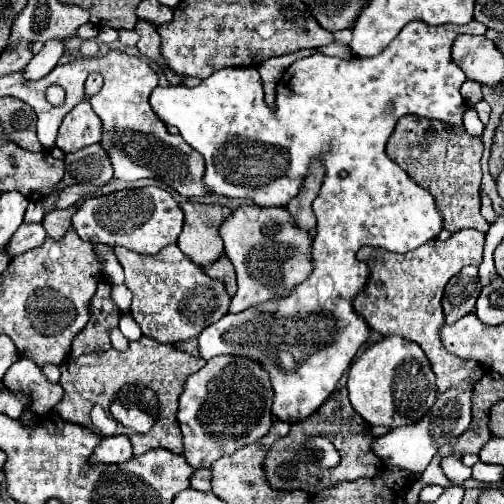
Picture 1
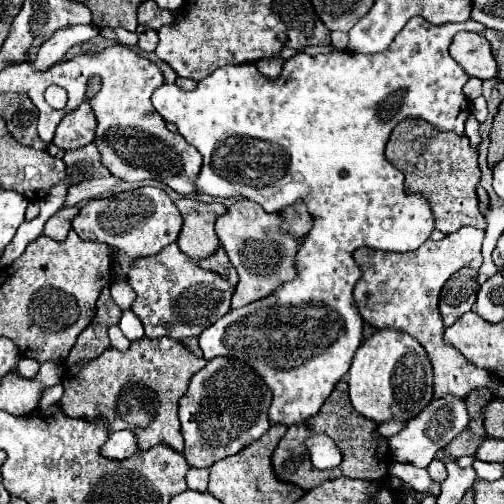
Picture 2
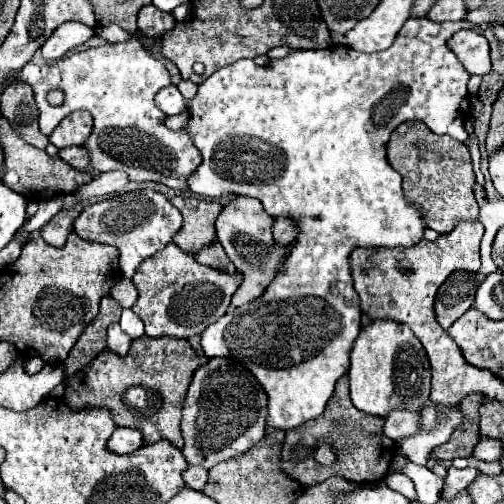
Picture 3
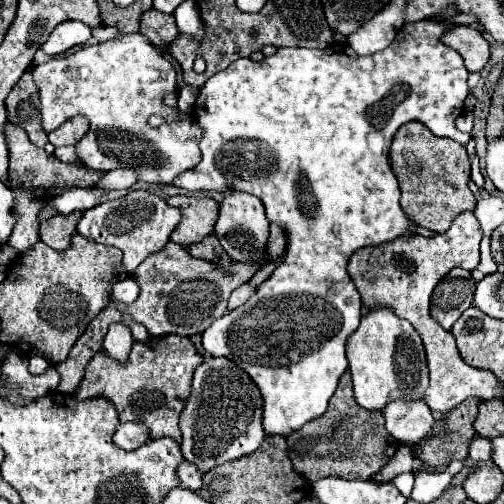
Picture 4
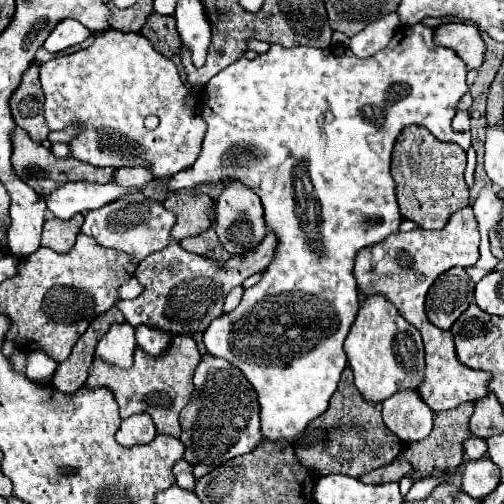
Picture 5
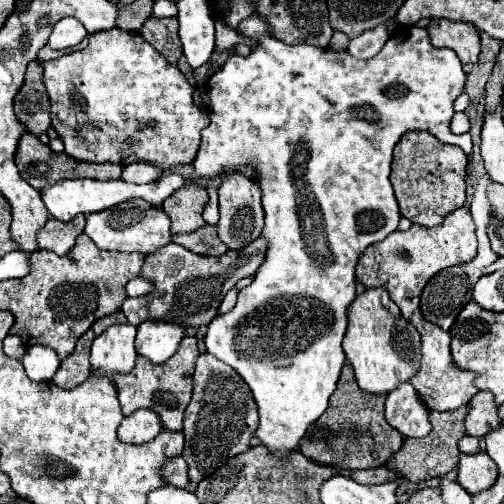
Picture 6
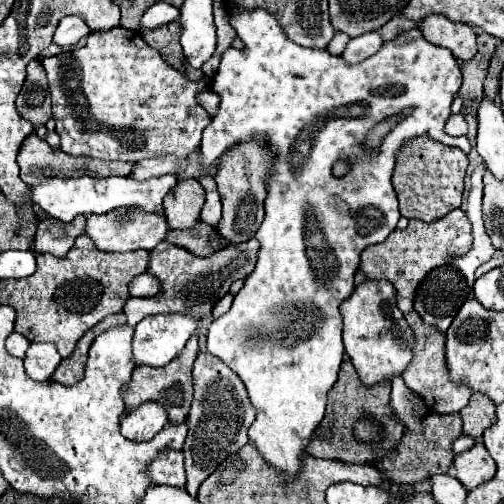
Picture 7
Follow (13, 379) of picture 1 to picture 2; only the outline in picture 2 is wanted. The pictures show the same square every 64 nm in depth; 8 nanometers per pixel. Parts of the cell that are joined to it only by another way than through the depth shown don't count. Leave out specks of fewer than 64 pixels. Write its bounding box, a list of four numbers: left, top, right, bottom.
[14,358,64,410]

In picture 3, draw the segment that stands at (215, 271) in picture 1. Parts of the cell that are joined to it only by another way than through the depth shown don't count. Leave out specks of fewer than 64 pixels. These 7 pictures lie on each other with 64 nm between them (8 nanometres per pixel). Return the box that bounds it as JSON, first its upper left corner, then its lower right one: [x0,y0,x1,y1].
[194,242,236,274]

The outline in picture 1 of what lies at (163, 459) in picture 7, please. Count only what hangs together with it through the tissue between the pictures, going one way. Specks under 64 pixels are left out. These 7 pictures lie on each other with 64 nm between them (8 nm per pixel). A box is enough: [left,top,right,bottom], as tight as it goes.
[190,468,212,492]

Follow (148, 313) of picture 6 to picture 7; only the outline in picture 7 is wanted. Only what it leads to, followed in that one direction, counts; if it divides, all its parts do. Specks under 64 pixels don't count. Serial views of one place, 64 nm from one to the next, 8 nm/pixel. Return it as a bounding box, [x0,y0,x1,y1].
[124,238,260,326]

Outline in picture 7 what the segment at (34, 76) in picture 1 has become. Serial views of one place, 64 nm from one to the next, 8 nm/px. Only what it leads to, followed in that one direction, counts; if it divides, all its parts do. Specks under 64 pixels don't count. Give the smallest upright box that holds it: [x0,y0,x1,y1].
[52,16,88,46]

